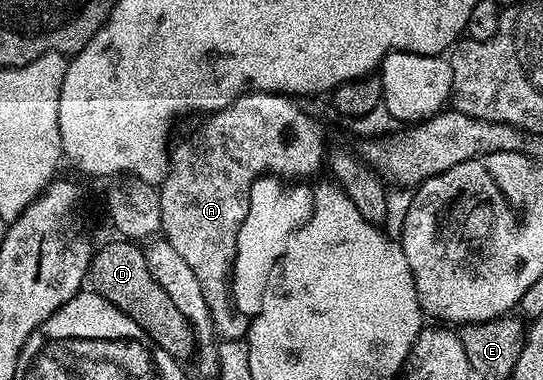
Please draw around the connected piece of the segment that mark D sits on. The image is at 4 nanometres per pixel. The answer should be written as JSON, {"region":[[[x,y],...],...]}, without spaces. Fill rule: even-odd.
{"region":[[[116,239],[112,244],[105,245],[100,252],[98,249],[91,257],[89,280],[95,283],[92,284],[94,291],[117,306],[120,314],[133,318],[135,324],[141,326],[141,330],[149,334],[151,341],[165,350],[167,356],[173,357],[176,362],[187,362],[190,356],[192,359],[197,352],[197,341],[189,318],[177,310],[173,298],[169,298],[169,294],[161,290],[157,278],[149,274],[146,251],[129,239]]]}

